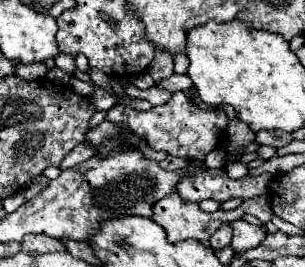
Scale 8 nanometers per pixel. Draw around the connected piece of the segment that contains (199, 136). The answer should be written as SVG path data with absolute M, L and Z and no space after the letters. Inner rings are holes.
M175 92L169 102L155 106L147 112L117 104L109 110L107 120L127 124L131 132L137 134L141 140L145 140L145 144L151 146L153 150L163 150L171 156L181 156L187 160L205 160L209 152L219 148L229 126L229 118L223 110L211 110L211 112L199 110L185 92Z

